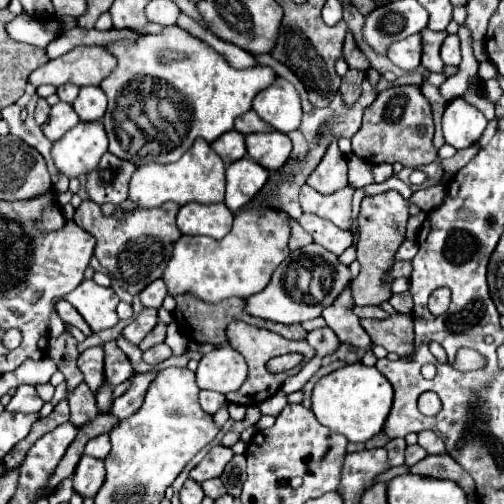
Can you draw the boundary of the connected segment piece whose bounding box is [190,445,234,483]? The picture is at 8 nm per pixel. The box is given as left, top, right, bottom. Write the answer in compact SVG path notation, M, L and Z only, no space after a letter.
M222 445L212 447L212 449L208 451L208 455L190 471L190 479L202 483L202 481L206 481L206 479L220 477L222 471L224 471L224 467L226 467L226 463L228 463L232 457L234 457L232 449L222 447Z

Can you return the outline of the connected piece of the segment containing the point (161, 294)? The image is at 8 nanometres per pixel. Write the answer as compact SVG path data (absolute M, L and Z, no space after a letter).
M158 279L158 281L154 281L154 283L150 283L138 297L140 297L140 301L142 301L142 305L144 307L154 307L154 309L160 309L162 307L162 301L164 301L164 297L168 295L168 291L166 291L166 285L164 285L164 281L162 279Z

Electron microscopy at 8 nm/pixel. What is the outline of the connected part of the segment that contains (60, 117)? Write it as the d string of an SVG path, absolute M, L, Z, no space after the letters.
M56 103L50 111L50 117L48 121L42 125L42 131L44 135L50 139L50 141L58 141L68 129L72 129L76 123L78 123L78 115L74 111L74 107L70 103Z

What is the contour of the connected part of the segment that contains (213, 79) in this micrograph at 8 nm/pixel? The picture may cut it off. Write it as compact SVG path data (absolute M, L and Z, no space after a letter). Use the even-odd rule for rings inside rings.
M178 25L164 27L162 33L156 35L144 35L138 39L118 39L104 45L118 61L116 69L102 79L100 89L108 95L108 109L102 119L108 139L110 139L110 153L114 153L120 159L126 159L134 165L146 165L146 163L174 163L180 155L184 155L192 143L202 137L204 141L212 143L226 131L234 129L234 119L252 107L252 99L258 91L266 89L274 79L276 73L266 67L258 65L252 69L234 69L230 67L222 55L218 55L210 45L204 41L192 37ZM162 49L174 49L178 53L184 53L186 59L172 63L172 65L160 65L158 53ZM142 133L142 147L140 143L134 145L134 139L140 139Z

